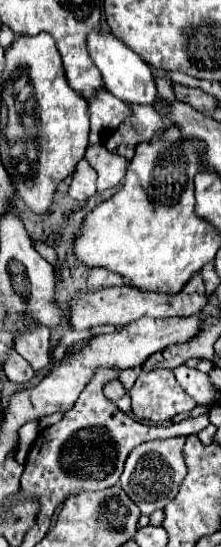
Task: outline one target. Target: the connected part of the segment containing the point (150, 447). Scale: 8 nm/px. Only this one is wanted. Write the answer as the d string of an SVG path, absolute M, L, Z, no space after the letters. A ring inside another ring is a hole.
M174 436L166 440L150 440L140 446L136 446L128 460L126 468L120 476L120 484L124 492L136 502L136 506L142 510L142 514L150 516L154 510L164 508L176 494L182 484L182 476L186 476L186 464L182 456L182 446L186 438L184 436Z

